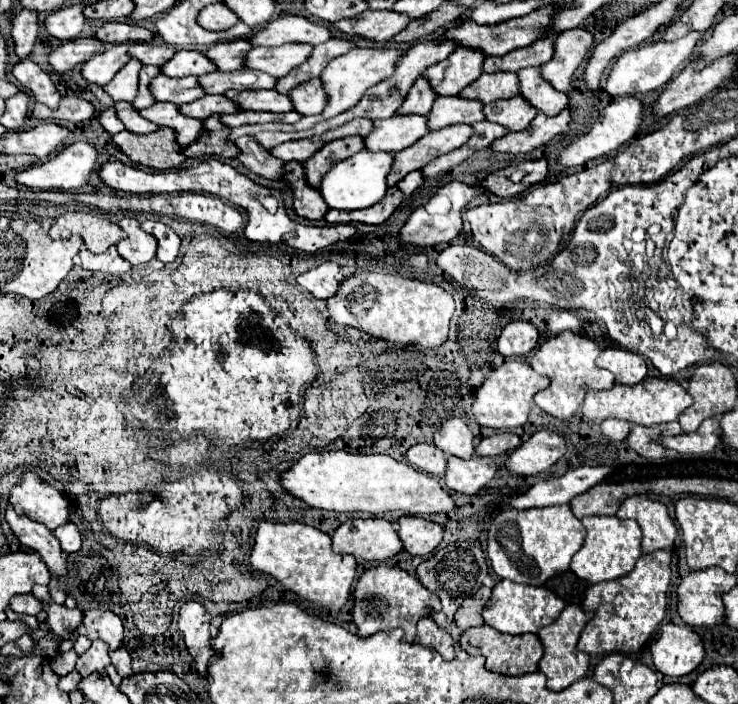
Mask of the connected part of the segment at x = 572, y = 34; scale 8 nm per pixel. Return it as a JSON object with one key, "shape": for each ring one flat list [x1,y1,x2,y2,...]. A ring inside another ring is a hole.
{"shape":[[575,27,561,31,555,39,555,57,541,67,543,79,547,79,557,91,569,91,573,83,573,73,583,63,593,45,595,35,587,29]]}

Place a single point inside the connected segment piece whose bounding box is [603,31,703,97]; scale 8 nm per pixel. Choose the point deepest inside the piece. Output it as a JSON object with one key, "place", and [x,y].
{"place":[648,67]}

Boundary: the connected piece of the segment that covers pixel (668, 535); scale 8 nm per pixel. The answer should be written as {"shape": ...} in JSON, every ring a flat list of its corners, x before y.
{"shape":[[629,497,617,511,619,519,635,519,643,531,643,553,671,549,677,537,677,527,671,521,667,507,651,497]]}

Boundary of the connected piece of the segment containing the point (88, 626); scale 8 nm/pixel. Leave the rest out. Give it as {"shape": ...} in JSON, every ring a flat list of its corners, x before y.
{"shape":[[91,609,85,613,83,623,75,629,77,635,85,635,89,639,105,641,111,651,119,649,123,643,123,623,121,619,105,609]]}

